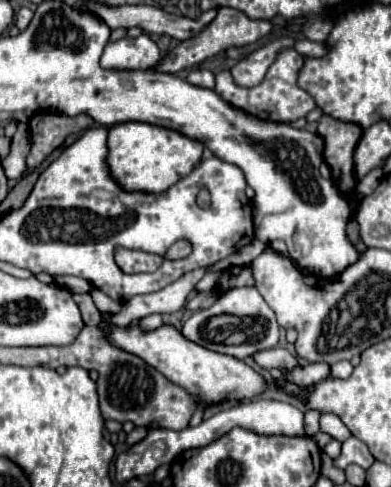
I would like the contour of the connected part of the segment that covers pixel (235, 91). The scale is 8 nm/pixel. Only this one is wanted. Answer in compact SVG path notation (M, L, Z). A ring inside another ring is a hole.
M282 49L276 57L276 61L270 65L264 81L258 87L252 89L242 89L238 85L234 85L234 81L230 79L230 73L218 73L216 75L216 87L214 91L230 105L258 117L258 119L266 119L266 121L280 121L280 123L290 123L296 119L306 117L306 113L310 113L316 105L314 99L296 85L296 77L298 71L302 67L302 55L294 49Z

